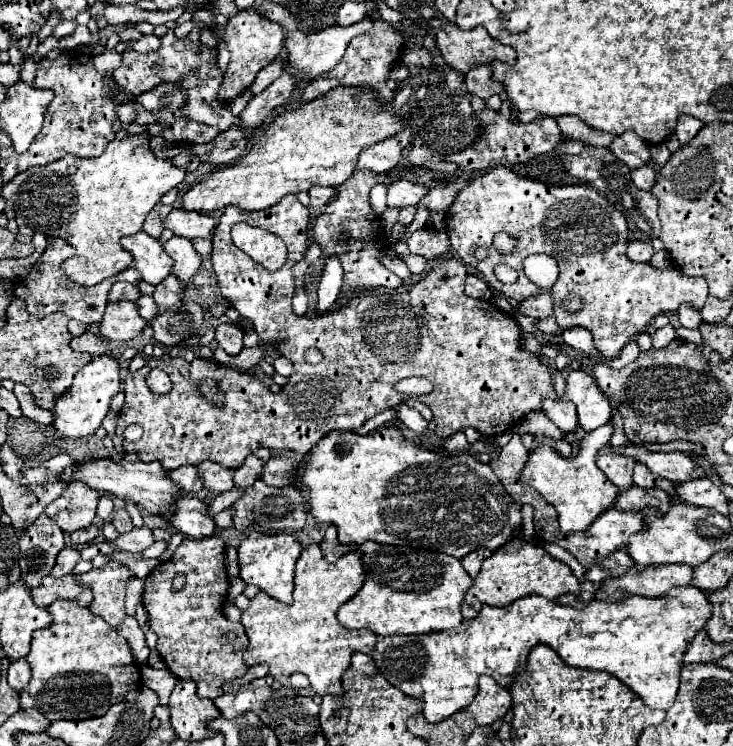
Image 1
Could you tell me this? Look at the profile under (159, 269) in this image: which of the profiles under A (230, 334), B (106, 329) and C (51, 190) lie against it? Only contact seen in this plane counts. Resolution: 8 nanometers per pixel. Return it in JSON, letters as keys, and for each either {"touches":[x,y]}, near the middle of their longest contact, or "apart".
{"A":"apart","B":"apart","C":{"touches":[125,248]}}

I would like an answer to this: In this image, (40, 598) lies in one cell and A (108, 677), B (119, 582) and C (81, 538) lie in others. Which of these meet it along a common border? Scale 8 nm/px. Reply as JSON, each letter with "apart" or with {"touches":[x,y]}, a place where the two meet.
{"A":{"touches":[68,599]},"B":{"touches":[86,586]},"C":"apart"}

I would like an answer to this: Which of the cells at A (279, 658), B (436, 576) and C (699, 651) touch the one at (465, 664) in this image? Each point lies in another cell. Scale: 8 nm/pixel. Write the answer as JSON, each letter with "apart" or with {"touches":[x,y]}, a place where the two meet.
{"A":{"touches":[375,646]},"B":{"touches":[419,634]},"C":{"touches":[689,644]}}

